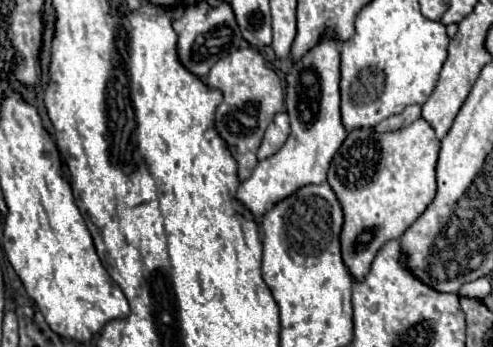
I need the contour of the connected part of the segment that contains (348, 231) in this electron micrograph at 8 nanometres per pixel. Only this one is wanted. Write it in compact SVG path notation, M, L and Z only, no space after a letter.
M417 119L409 127L403 127L393 133L377 133L373 135L371 129L357 129L347 135L345 143L337 151L337 155L331 161L327 181L331 189L335 191L343 213L345 223L341 229L341 255L343 263L347 265L351 277L355 281L363 281L365 273L369 273L369 265L373 263L373 257L377 251L391 239L401 237L409 225L427 209L427 205L433 201L437 191L435 181L435 165L437 165L437 153L441 143L435 137L435 131L425 119Z

